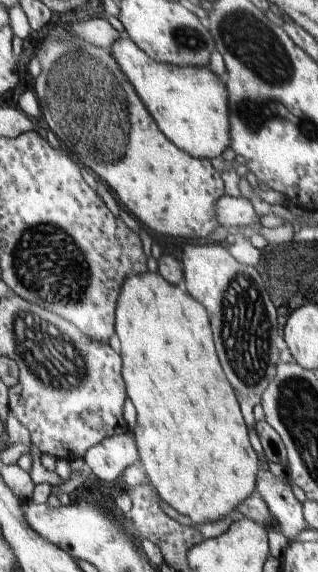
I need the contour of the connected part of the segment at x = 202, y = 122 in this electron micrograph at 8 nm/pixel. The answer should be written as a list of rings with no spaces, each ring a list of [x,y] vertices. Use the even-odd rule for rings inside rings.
[[[125,33],[110,48],[111,56],[115,56],[117,66],[143,100],[159,130],[175,146],[195,158],[215,158],[223,154],[231,144],[230,99],[227,86],[210,67],[157,62]]]

